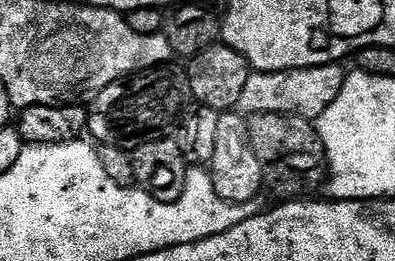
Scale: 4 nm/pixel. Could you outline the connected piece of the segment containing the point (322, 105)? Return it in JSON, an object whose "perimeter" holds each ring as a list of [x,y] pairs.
{"perimeter":[[[341,63],[312,66],[311,68],[293,68],[283,72],[251,71],[244,91],[240,93],[237,111],[247,117],[260,114],[284,114],[285,116],[302,116],[308,121],[317,121],[344,86],[348,75]]]}

